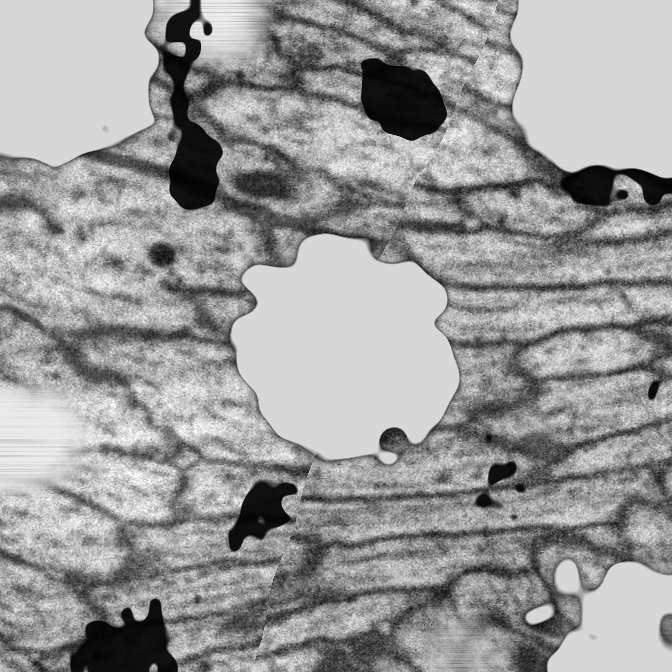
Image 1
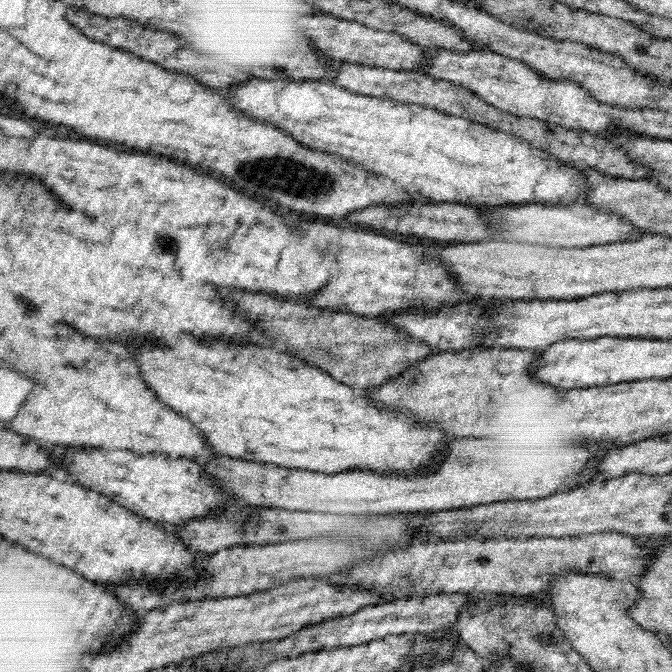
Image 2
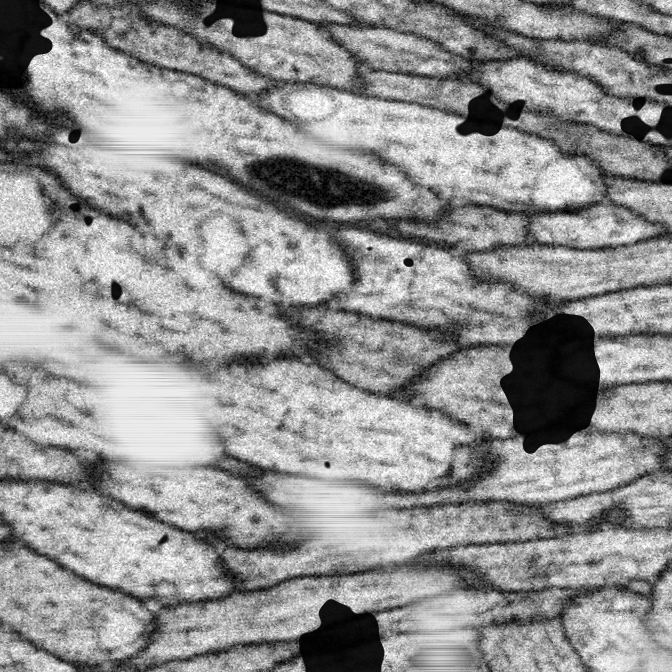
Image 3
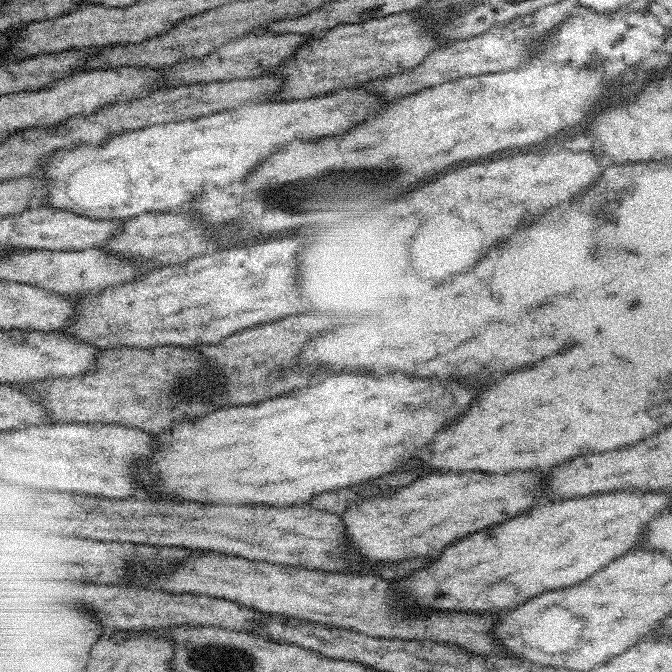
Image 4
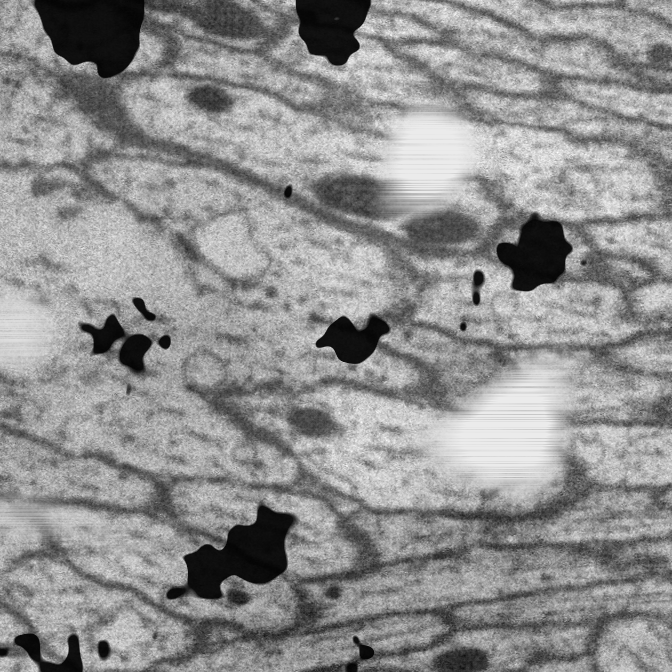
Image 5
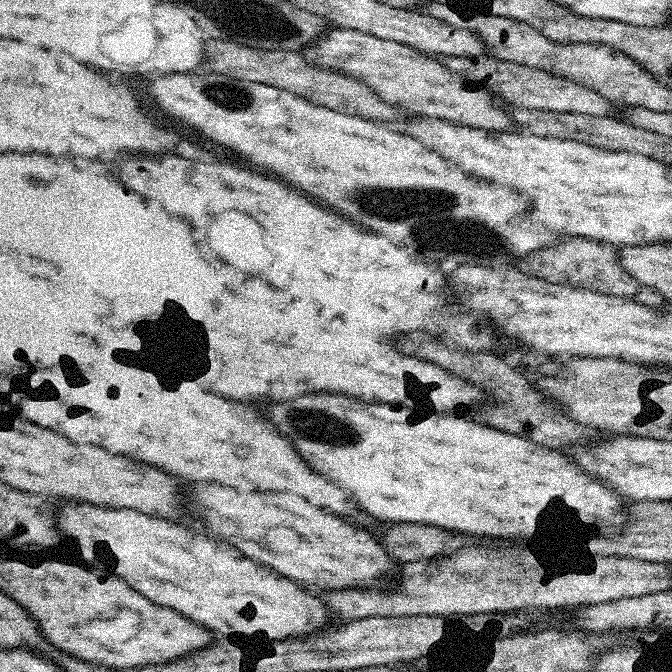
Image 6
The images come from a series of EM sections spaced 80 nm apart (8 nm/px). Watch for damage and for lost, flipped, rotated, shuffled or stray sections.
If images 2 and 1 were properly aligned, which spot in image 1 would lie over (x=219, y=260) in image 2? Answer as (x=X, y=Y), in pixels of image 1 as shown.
(x=215, y=271)

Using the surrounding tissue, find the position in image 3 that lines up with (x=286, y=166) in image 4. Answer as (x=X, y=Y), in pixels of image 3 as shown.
(x=385, y=166)

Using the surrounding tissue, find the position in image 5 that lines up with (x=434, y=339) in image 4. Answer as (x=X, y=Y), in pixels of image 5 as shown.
(x=237, y=339)

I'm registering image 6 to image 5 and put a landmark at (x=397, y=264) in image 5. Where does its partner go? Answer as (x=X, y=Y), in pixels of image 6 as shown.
(x=400, y=267)

